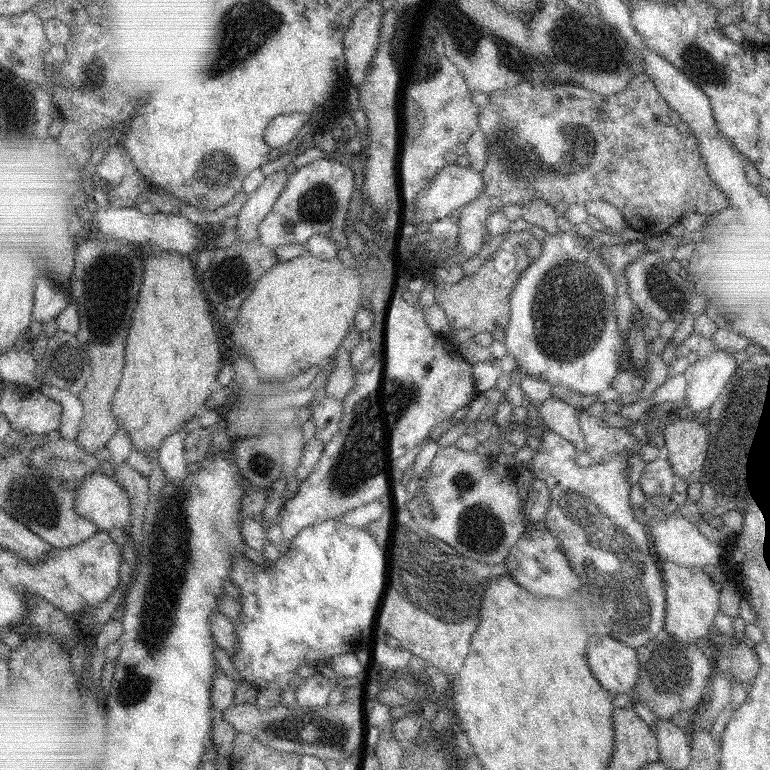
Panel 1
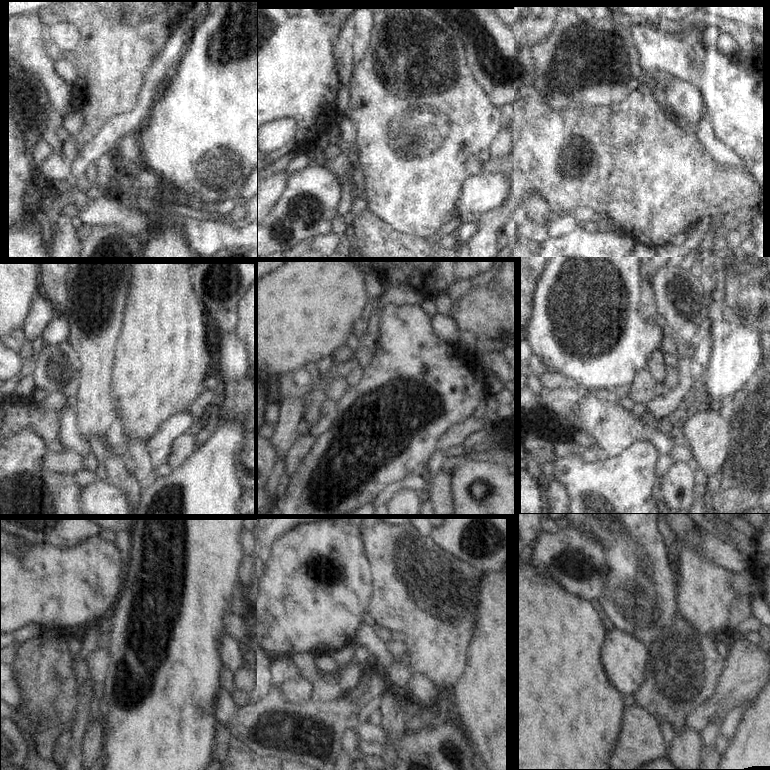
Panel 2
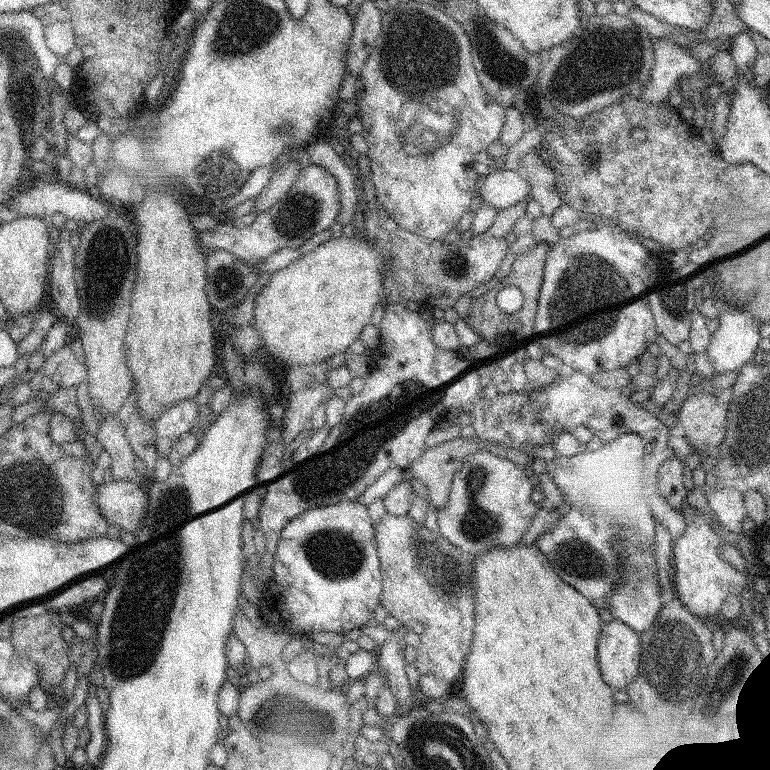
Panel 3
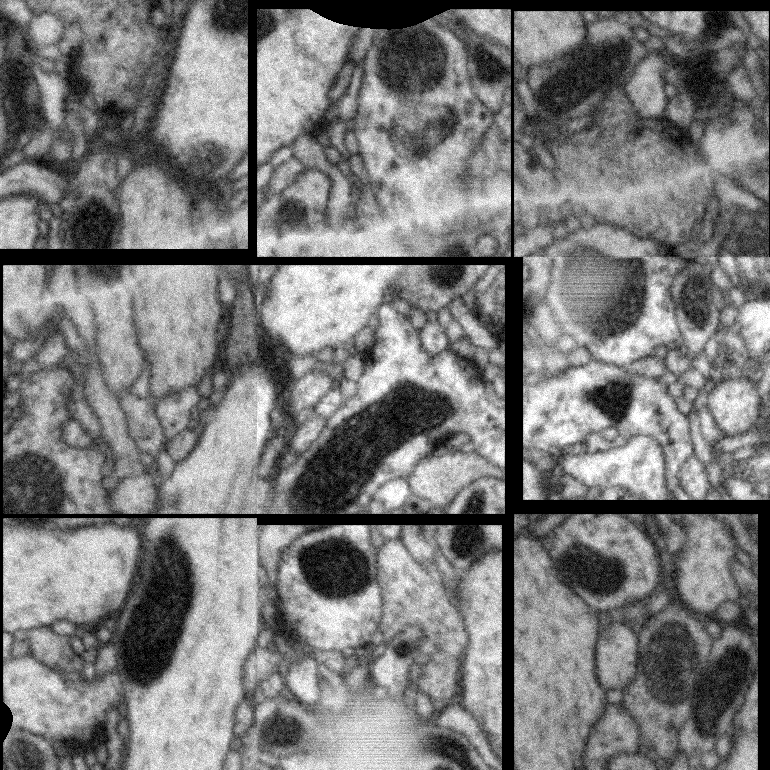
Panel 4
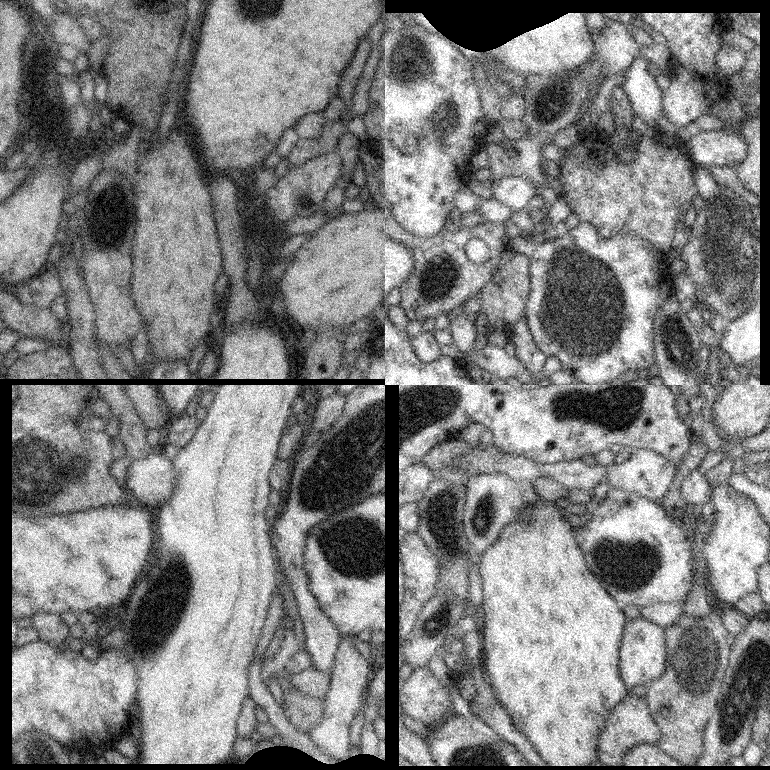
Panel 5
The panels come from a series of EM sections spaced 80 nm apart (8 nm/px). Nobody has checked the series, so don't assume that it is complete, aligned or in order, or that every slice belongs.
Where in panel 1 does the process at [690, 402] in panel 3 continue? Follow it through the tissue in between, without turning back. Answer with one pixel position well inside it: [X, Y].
[684, 442]

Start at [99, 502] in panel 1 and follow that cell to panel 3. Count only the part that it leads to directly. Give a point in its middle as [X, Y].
[122, 504]

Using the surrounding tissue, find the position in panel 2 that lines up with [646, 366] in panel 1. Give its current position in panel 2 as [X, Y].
[662, 366]

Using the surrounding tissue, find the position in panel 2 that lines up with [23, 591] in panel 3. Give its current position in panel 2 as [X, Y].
[17, 583]

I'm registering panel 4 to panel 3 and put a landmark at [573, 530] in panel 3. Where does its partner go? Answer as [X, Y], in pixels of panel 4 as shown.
[569, 538]

